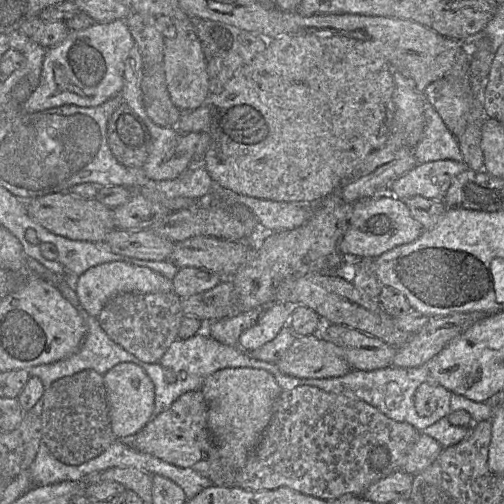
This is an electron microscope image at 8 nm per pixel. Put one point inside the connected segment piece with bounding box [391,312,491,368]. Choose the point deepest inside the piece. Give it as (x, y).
(425, 344)

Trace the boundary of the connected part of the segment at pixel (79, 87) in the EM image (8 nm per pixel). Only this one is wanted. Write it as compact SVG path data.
M126 20L94 23L82 30L70 30L65 40L46 49L38 85L22 103L22 110L34 113L65 105L96 107L120 95L125 60L134 45Z

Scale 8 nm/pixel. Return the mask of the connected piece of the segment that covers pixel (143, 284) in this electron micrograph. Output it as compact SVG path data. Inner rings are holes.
M110 262L89 268L73 280L74 290L80 303L90 316L97 318L105 304L115 295L133 293L169 293L173 291L172 280L147 268L126 262Z

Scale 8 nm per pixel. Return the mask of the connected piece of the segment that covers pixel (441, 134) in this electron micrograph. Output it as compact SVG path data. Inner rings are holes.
M424 106L426 125L417 146L413 149L418 164L436 160L463 161L457 138L447 128L433 106Z

